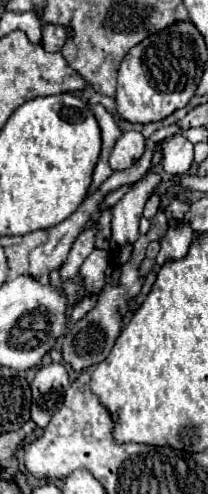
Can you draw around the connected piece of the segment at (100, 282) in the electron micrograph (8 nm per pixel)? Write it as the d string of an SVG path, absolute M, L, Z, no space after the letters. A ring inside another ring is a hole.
M94 249L88 259L82 263L80 267L80 275L84 279L84 285L82 285L82 297L88 293L98 293L102 287L104 287L104 271L108 267L108 257L110 253L108 251L102 251L102 249Z

